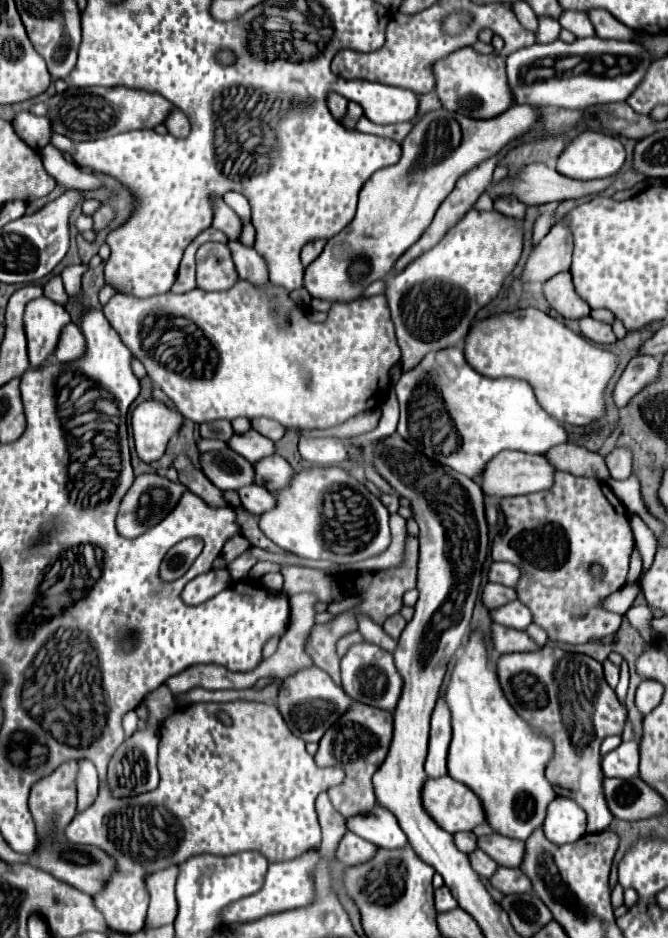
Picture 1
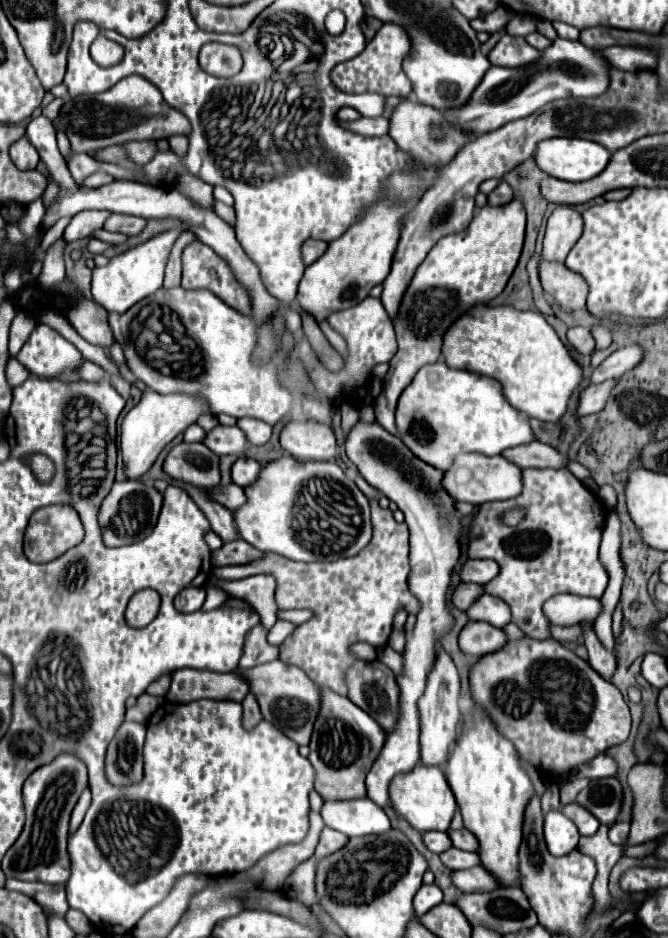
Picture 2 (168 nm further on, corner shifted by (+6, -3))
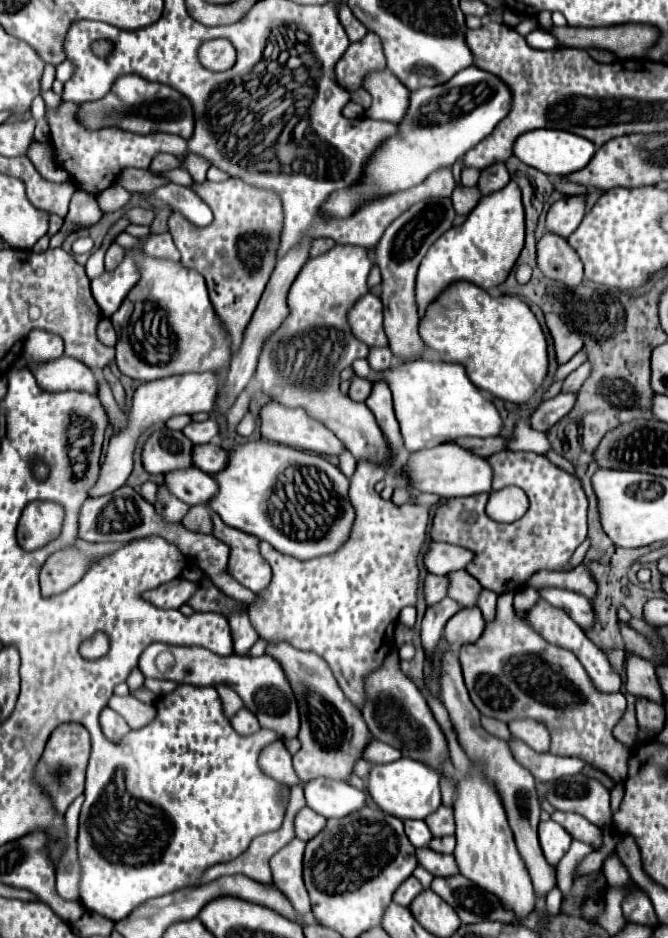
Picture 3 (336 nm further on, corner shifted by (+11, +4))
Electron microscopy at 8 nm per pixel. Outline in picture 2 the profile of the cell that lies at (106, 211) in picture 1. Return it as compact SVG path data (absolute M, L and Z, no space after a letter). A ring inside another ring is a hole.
M110 214L108 220L104 222L104 230L108 232L120 232L120 234L138 234L146 226L144 218L138 216L128 216L128 214Z

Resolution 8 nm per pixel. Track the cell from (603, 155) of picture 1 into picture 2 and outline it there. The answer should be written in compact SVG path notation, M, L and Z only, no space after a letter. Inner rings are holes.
M554 138L538 144L538 166L560 180L582 182L598 176L610 162L610 152L582 138Z

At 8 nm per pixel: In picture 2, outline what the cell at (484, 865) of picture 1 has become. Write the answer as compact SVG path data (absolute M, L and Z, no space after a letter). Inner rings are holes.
M450 848L448 852L440 854L440 860L450 868L450 870L466 870L480 866L480 856L474 852L464 852L458 848Z

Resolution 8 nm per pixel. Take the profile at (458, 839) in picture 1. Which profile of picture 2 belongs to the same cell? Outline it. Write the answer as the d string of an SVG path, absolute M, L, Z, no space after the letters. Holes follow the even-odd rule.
M424 832L422 840L428 846L428 850L432 850L436 854L442 854L448 848L452 848L452 840L450 840L448 832Z

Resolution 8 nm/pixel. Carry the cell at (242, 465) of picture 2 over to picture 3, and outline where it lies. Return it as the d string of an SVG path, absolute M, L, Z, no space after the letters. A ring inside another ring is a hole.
M215 443L193 445L193 467L215 475L227 465L227 451Z

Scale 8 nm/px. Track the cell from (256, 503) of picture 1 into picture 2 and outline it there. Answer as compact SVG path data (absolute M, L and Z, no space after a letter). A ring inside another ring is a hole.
M230 484L228 488L212 488L208 492L214 496L214 500L220 500L220 504L230 510L238 510L242 504L246 504L246 494L242 488L238 488L238 484Z

